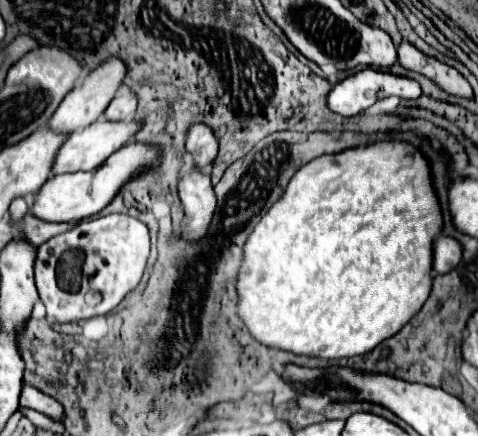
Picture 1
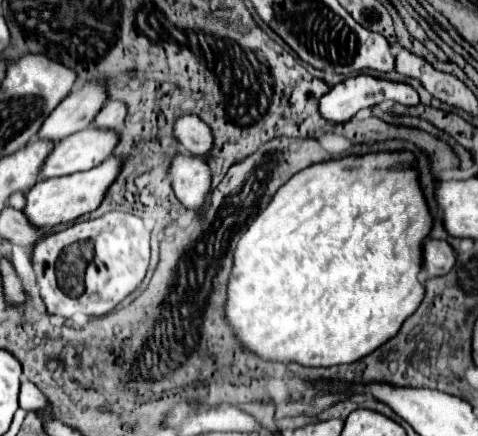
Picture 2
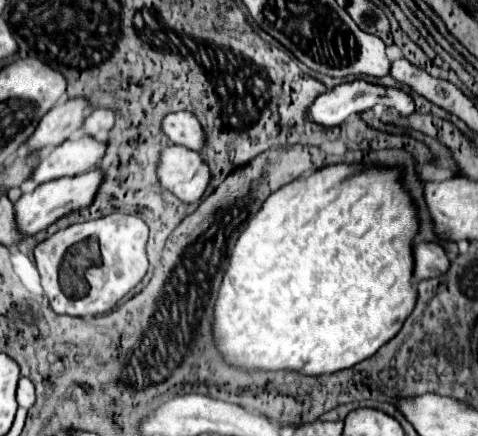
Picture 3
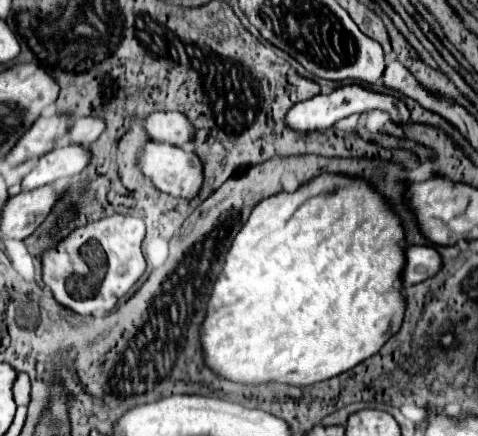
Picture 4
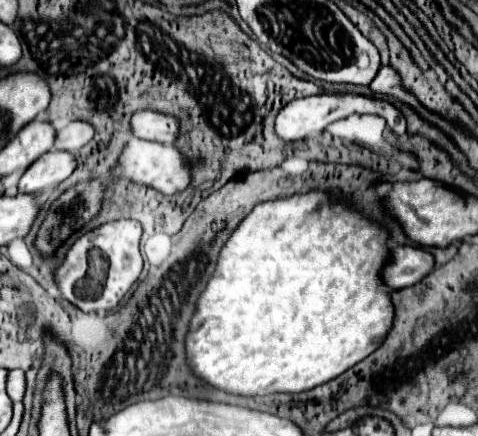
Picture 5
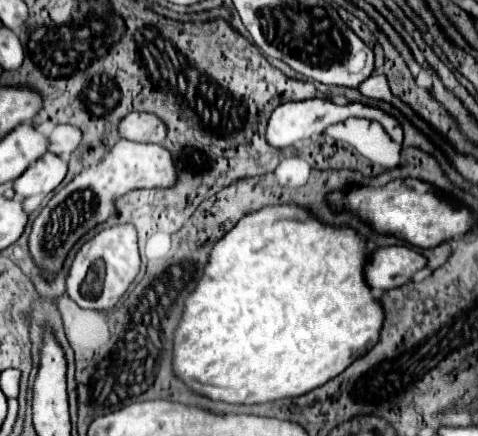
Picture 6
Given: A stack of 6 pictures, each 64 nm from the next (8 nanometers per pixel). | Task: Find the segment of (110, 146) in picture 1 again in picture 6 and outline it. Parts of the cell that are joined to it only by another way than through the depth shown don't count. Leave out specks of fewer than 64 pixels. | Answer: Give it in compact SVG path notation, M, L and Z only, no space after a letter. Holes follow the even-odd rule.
M46 152L14 182L14 192L20 198L28 198L34 194L50 194L64 180L64 176L66 162Z

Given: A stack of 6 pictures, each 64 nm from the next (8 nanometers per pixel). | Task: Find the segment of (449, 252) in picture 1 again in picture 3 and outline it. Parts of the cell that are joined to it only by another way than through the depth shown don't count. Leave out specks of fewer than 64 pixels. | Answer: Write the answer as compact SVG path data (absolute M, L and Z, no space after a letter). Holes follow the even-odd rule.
M424 242L414 246L414 280L436 278L448 270L448 258L440 244Z

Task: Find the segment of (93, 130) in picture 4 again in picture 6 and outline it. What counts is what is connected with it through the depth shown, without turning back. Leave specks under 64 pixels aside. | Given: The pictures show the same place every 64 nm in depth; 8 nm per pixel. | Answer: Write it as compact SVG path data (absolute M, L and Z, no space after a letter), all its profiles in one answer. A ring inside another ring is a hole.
M64 124L64 126L56 126L50 134L48 134L48 152L56 154L56 156L64 156L64 160L70 158L72 150L78 146L80 142L80 130Z

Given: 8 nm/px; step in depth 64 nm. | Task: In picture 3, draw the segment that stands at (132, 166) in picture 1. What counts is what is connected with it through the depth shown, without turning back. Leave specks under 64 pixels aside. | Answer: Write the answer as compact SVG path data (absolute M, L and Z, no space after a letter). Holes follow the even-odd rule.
M92 170L86 174L78 174L72 178L58 178L58 180L50 180L46 184L40 184L34 192L30 194L22 194L18 202L14 202L14 214L16 214L16 228L20 236L32 236L40 230L44 230L46 226L50 226L54 220L58 220L60 216L68 214L70 210L82 208L92 204L96 190L102 182L102 174L100 170Z

